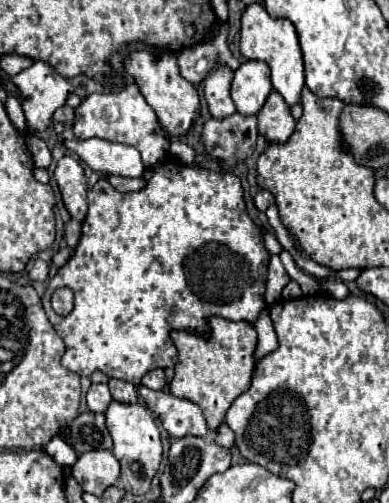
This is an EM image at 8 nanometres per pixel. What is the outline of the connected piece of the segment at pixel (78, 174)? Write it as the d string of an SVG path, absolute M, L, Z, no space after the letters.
M63 156L57 162L55 178L71 218L81 222L87 216L87 178L81 164L73 156Z

